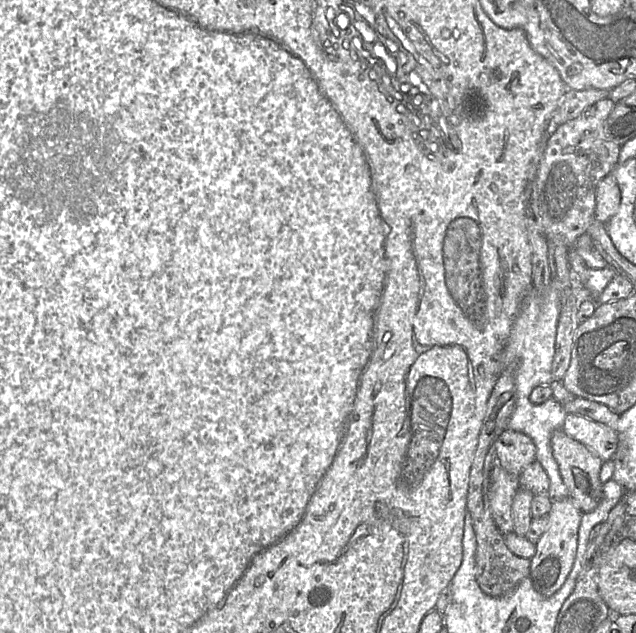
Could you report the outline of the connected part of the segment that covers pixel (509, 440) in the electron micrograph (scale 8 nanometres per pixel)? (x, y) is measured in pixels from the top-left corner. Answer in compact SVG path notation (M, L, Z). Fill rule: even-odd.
M506 429L495 443L495 462L509 473L520 476L535 460L536 446L522 432Z

